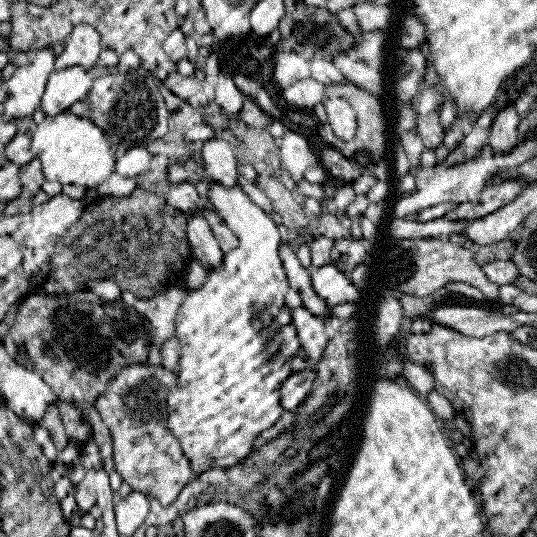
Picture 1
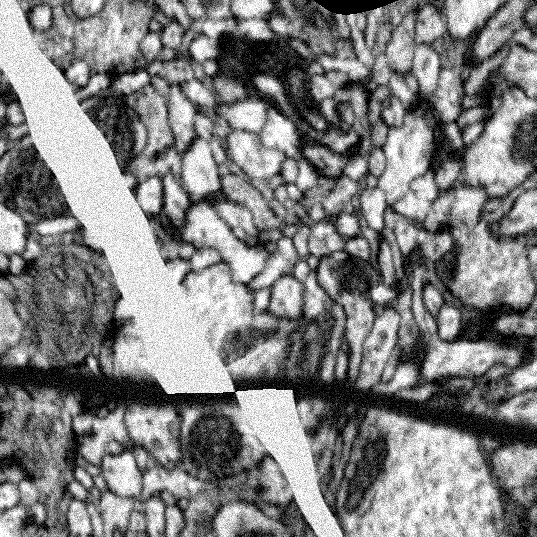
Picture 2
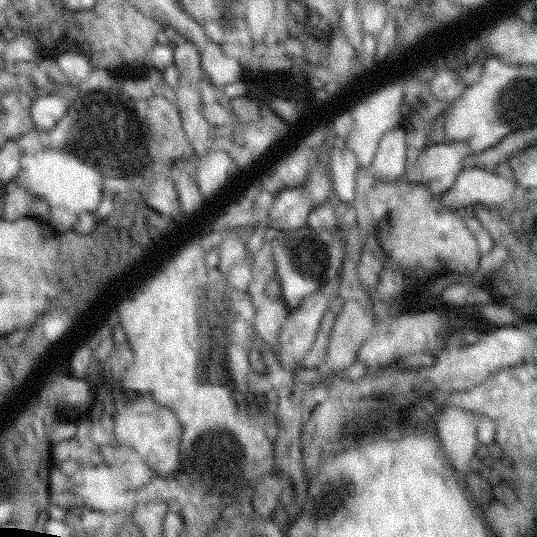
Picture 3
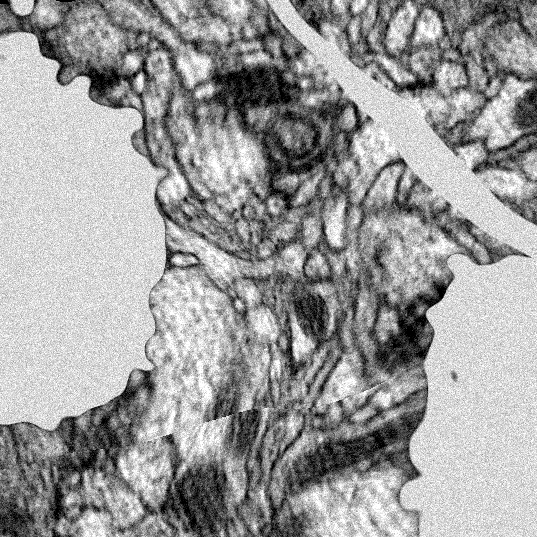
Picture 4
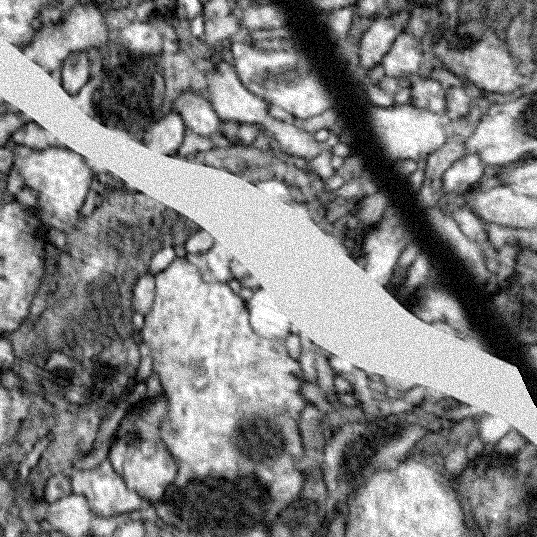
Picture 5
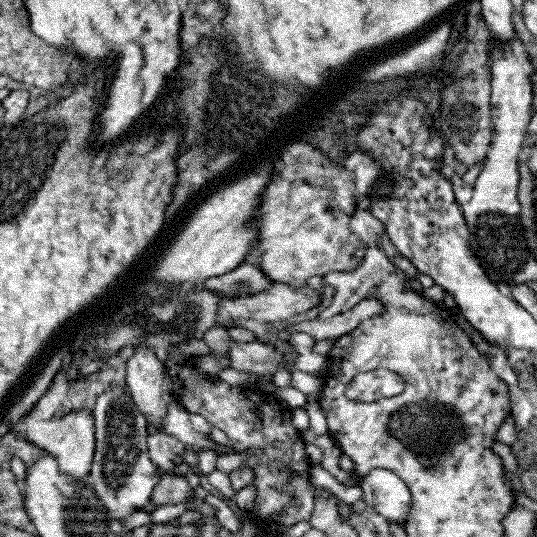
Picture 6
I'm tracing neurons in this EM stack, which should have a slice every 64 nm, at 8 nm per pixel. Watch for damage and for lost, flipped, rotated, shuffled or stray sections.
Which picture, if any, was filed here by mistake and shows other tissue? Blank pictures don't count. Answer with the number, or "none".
6

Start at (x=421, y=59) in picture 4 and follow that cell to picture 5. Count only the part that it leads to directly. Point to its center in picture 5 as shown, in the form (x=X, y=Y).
(x=390, y=86)

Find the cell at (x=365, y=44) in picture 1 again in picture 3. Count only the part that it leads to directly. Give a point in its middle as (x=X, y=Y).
(x=385, y=42)

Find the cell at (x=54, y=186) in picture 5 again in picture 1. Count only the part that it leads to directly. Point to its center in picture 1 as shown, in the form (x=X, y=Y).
(x=72, y=153)

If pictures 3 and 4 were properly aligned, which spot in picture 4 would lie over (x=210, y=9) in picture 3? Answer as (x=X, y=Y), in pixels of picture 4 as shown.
(x=186, y=9)

